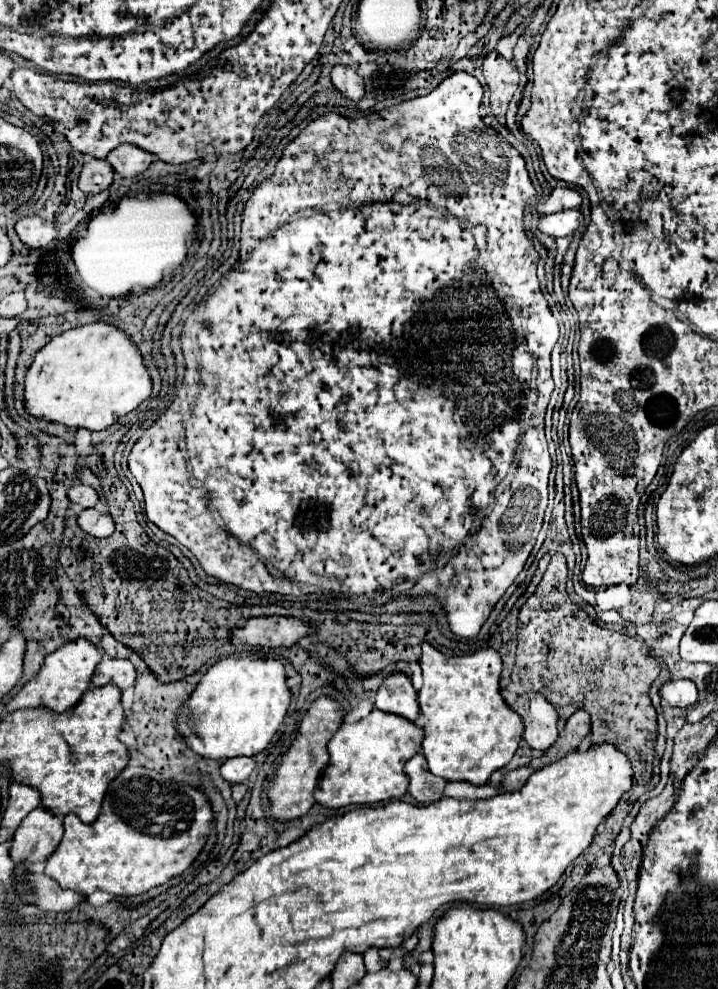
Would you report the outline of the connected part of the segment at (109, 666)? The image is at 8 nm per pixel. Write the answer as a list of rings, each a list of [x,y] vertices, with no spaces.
[[[104,657],[92,675],[92,685],[102,687],[102,685],[112,683],[124,691],[134,685],[134,679],[136,679],[136,669],[132,667],[132,663],[128,659]]]

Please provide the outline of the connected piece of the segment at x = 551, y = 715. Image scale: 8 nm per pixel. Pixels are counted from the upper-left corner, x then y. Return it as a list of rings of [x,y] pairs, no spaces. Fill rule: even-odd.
[[[524,693],[510,705],[524,721],[524,739],[532,749],[546,751],[558,739],[558,711],[540,693]]]

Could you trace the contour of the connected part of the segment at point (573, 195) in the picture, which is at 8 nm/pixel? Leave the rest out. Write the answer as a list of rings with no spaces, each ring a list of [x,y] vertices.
[[[556,187],[546,201],[536,205],[536,211],[538,211],[538,215],[550,215],[550,213],[556,213],[556,211],[562,211],[562,209],[580,207],[580,203],[582,203],[582,197],[576,189]]]

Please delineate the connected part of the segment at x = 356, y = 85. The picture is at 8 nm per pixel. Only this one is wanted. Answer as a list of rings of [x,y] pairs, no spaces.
[[[334,65],[334,69],[330,71],[330,79],[334,83],[334,87],[348,99],[358,101],[364,95],[364,83],[362,77],[344,65]]]

